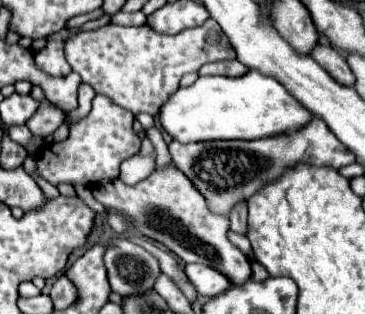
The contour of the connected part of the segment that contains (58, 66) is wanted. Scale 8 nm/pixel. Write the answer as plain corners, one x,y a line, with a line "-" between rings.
72,28
72,30
62,30
62,32
54,32
54,36
48,36
48,44
36,52
36,64
42,72
50,74
50,76
64,76
68,72
72,72
70,64
64,58
64,44
70,36
78,34
80,28

